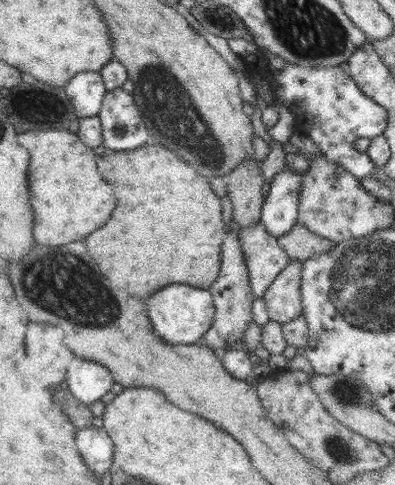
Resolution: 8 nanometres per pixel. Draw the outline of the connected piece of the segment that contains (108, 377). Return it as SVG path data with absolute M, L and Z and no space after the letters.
M73 357L68 364L64 383L75 399L89 406L110 392L115 382L112 374L102 364Z

